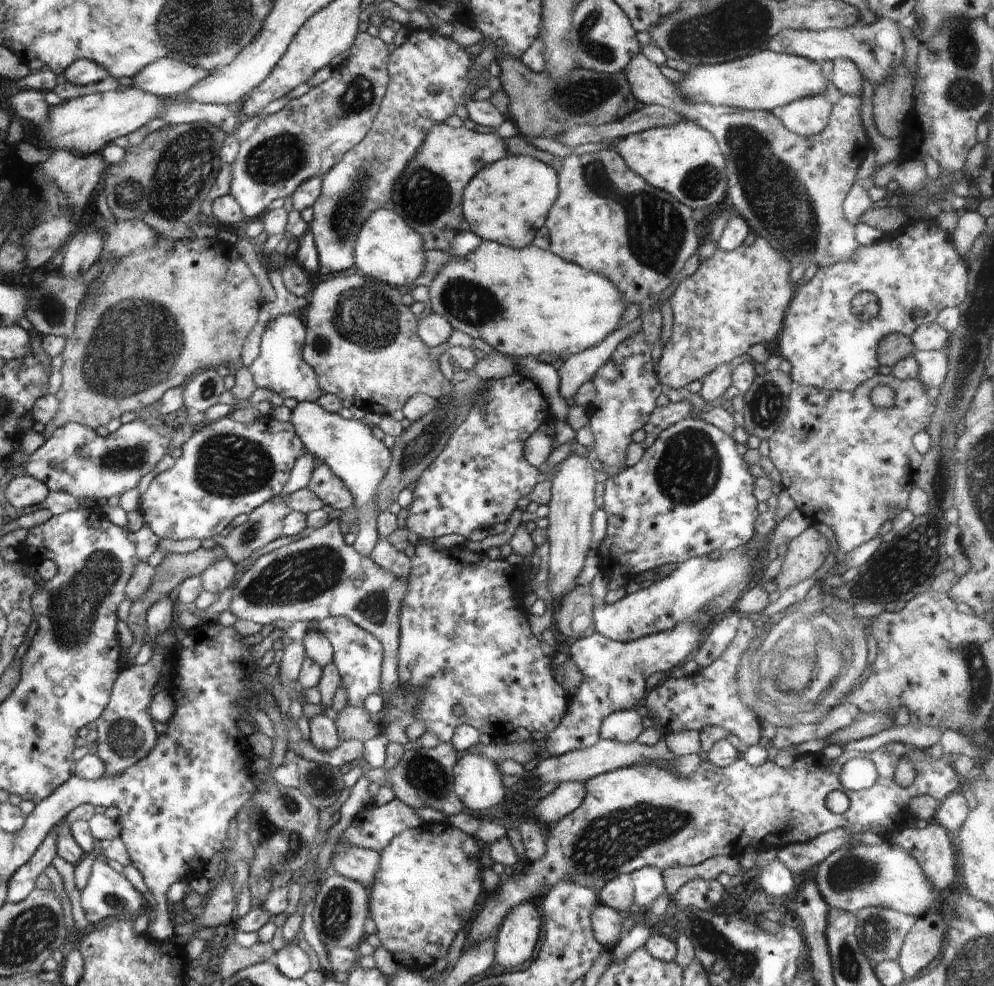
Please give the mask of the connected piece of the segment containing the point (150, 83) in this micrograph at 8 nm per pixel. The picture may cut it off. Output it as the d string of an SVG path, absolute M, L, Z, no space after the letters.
M162 57L148 64L138 75L133 76L133 86L159 97L176 97L198 82L204 82L212 72L171 57Z

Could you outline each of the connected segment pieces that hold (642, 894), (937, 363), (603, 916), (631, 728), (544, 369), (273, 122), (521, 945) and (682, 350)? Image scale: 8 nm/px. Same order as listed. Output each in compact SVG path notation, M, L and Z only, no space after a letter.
M648 866L631 872L630 878L634 884L634 905L635 908L648 906L666 894L666 886L662 873L658 868Z
M915 351L919 364L920 382L927 388L938 388L948 374L949 364L946 351Z
M600 902L590 916L592 932L600 944L614 946L624 935L622 919L625 915Z
M637 709L616 711L602 721L600 738L631 743L643 730L642 717L638 715Z
M516 357L516 360L518 360L517 373L532 379L546 398L551 414L556 419L567 422L568 406L567 402L560 398L560 377L557 366L539 362L536 357Z
M359 31L349 51L348 60L340 70L333 71L330 78L318 84L318 87L310 88L310 92L292 99L288 106L258 122L252 135L239 144L238 156L230 165L230 195L241 206L245 221L252 222L262 217L276 198L290 196L310 177L323 177L368 134L387 89L390 52L379 36L372 36L366 31Z
M537 902L511 908L496 935L494 960L506 970L522 966L534 954L543 919Z
M760 236L752 245L742 244L732 252L724 252L717 247L710 258L699 262L694 274L680 280L669 299L674 322L672 335L663 346L662 356L655 370L660 384L671 389L684 388L690 382L714 372L722 364L744 356L751 346L758 343L770 346L772 342L777 342L784 326L786 311L797 289L797 285L790 282L791 269L788 260L784 260L784 256Z

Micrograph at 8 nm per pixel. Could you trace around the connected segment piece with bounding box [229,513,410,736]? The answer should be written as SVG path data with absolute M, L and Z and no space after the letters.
M336 513L329 519L328 524L310 532L306 538L300 538L292 544L280 546L258 559L242 574L230 602L229 610L242 620L252 620L262 626L282 620L282 622L305 622L324 620L330 616L345 617L359 628L375 636L383 648L383 661L381 664L382 692L380 696L384 698L384 706L380 712L373 715L374 722L379 729L378 734L382 736L390 722L384 722L384 708L388 706L392 698L392 690L399 686L397 673L397 654L400 638L400 606L408 594L408 576L396 578L386 572L371 559L360 556L353 545L346 544L345 536L340 532L340 513Z

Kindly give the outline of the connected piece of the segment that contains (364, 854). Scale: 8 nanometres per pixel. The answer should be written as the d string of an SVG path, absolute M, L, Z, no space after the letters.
M346 846L344 854L338 854L332 860L331 873L339 874L362 884L364 888L372 888L372 882L376 878L376 872L380 870L380 854L372 849L360 848L360 846Z

